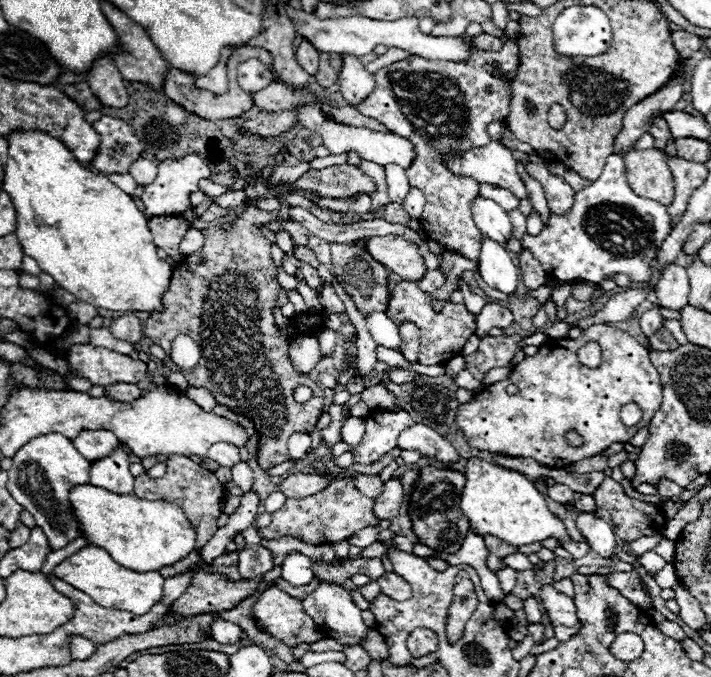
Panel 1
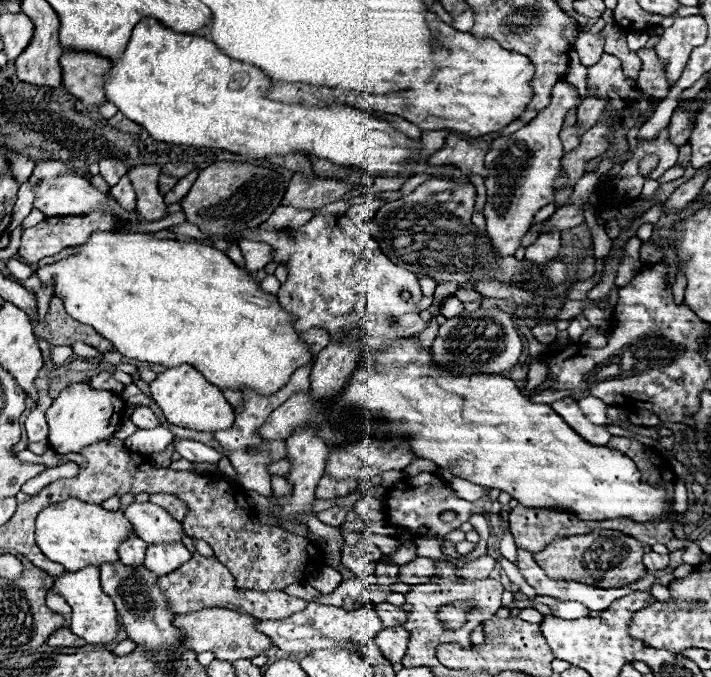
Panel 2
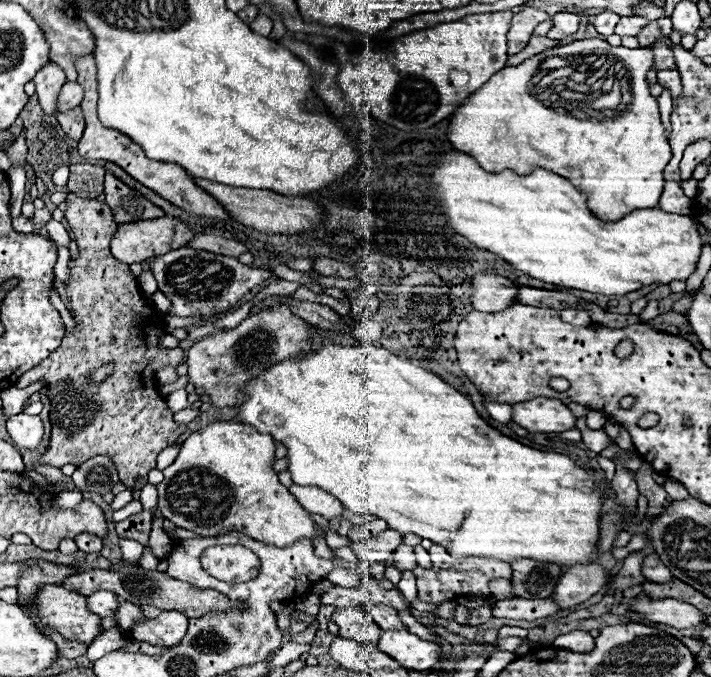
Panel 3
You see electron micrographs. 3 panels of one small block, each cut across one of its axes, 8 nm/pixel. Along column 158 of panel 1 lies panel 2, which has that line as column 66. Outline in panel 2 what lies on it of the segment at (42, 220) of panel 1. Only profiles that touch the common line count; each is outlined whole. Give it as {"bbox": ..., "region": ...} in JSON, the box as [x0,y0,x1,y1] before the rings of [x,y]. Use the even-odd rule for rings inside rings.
{"bbox":[36,230,314,396],"region":[[[116,230],[112,232],[94,232],[86,244],[78,246],[78,254],[64,258],[60,262],[54,264],[46,264],[42,268],[36,270],[36,276],[42,282],[54,282],[54,296],[64,298],[64,306],[66,312],[78,320],[80,324],[88,324],[92,326],[100,336],[104,336],[106,340],[110,340],[116,350],[128,358],[136,358],[142,362],[150,362],[150,364],[160,364],[164,368],[176,368],[180,364],[192,364],[198,372],[202,372],[206,376],[208,382],[216,384],[222,390],[244,390],[244,388],[254,388],[254,392],[260,392],[260,396],[270,396],[272,392],[278,392],[284,384],[288,384],[292,372],[296,372],[296,368],[308,366],[314,362],[314,356],[308,348],[308,344],[304,344],[304,340],[300,340],[300,334],[294,330],[294,320],[296,316],[286,312],[274,294],[268,294],[260,288],[260,282],[254,280],[244,268],[236,266],[224,252],[210,248],[210,246],[202,246],[202,244],[192,244],[192,242],[176,242],[176,240],[154,240],[148,238],[146,234],[138,234],[138,232],[128,232],[128,234],[120,234]]]}

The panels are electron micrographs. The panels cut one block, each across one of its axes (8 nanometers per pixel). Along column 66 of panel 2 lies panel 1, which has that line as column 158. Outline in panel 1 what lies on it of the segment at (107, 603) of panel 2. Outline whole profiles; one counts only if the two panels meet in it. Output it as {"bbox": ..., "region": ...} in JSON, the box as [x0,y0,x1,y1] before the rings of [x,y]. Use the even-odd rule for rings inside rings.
{"bbox":[54,546,162,614],"region":[[[86,546],[80,552],[68,556],[64,562],[60,562],[54,568],[54,574],[72,584],[74,588],[86,592],[88,596],[92,596],[92,600],[96,600],[100,606],[104,608],[118,608],[118,610],[126,610],[132,614],[146,614],[156,602],[162,600],[162,576],[160,572],[134,572],[124,568],[122,564],[114,562],[110,558],[110,554],[102,548],[96,546]]]}

